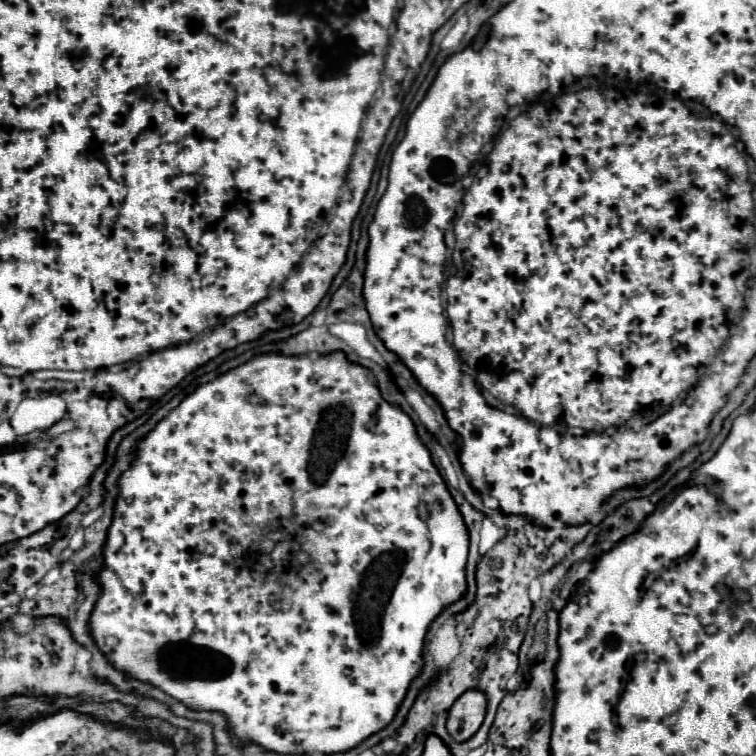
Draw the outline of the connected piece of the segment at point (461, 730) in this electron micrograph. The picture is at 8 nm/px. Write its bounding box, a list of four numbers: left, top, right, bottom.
[447,690,487,742]

